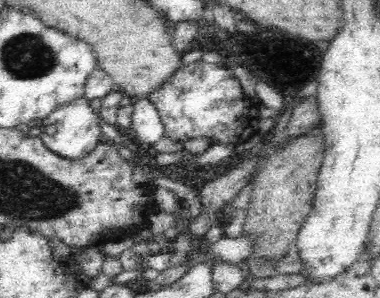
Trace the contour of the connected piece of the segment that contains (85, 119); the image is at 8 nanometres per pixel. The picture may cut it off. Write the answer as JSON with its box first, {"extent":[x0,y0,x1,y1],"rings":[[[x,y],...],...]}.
{"extent":[40,96,104,158],"rings":[[[82,96],[82,98],[72,98],[70,102],[62,102],[58,104],[44,120],[42,120],[42,134],[40,138],[44,140],[44,144],[54,150],[56,154],[62,154],[66,158],[78,158],[82,154],[88,154],[90,150],[94,150],[102,140],[104,134],[100,130],[100,116],[94,112],[94,108],[90,106],[90,98]]]}

